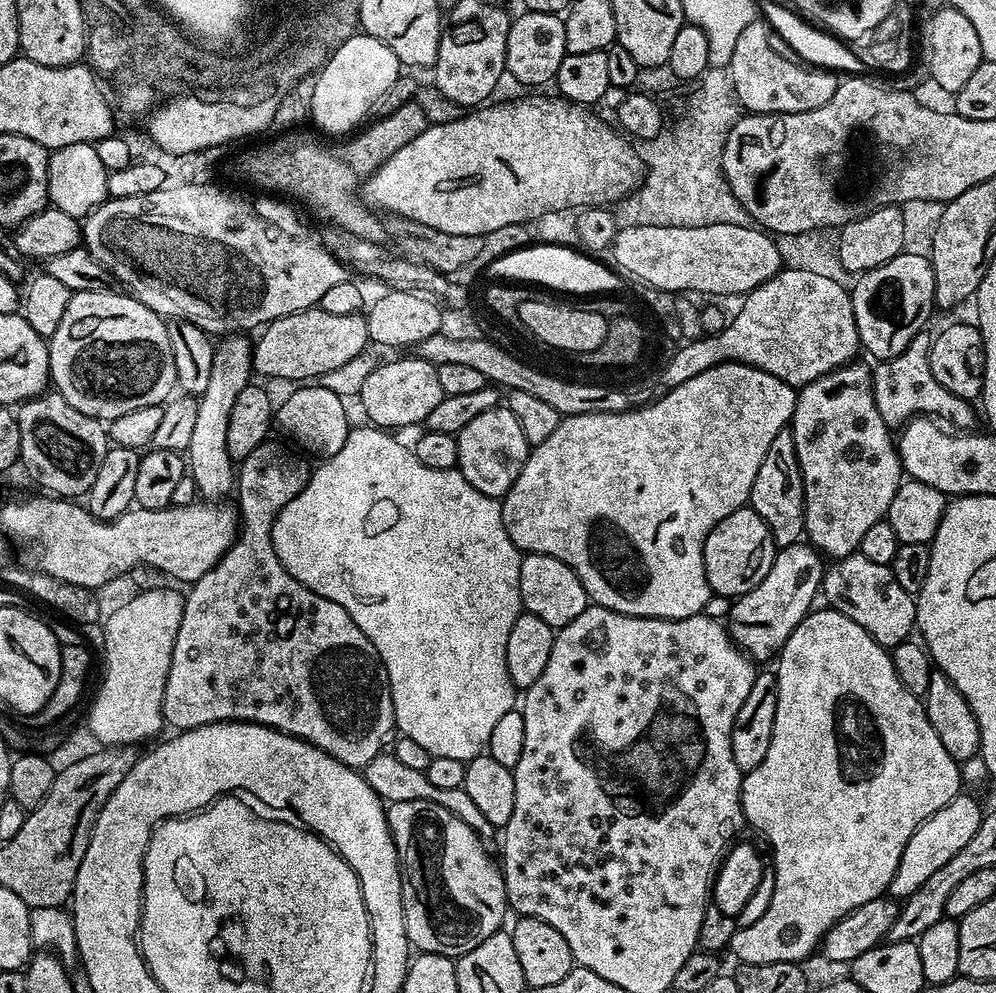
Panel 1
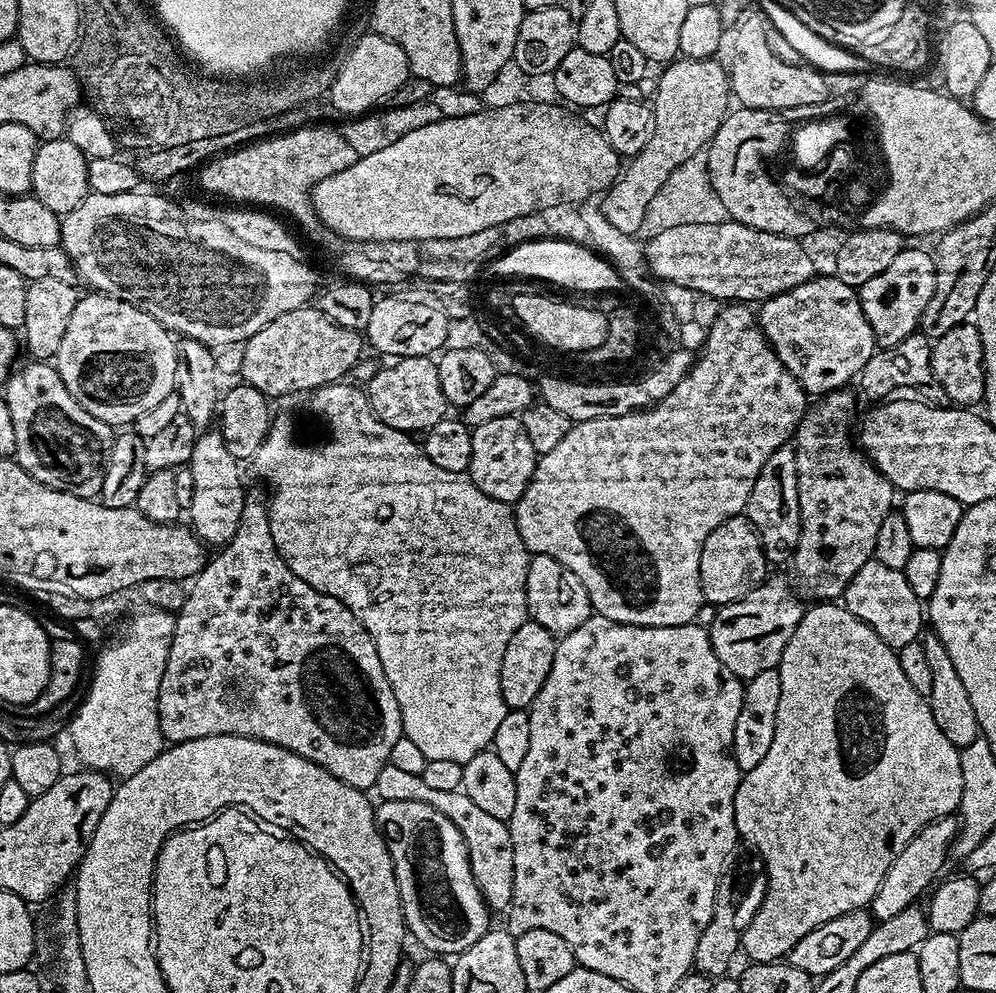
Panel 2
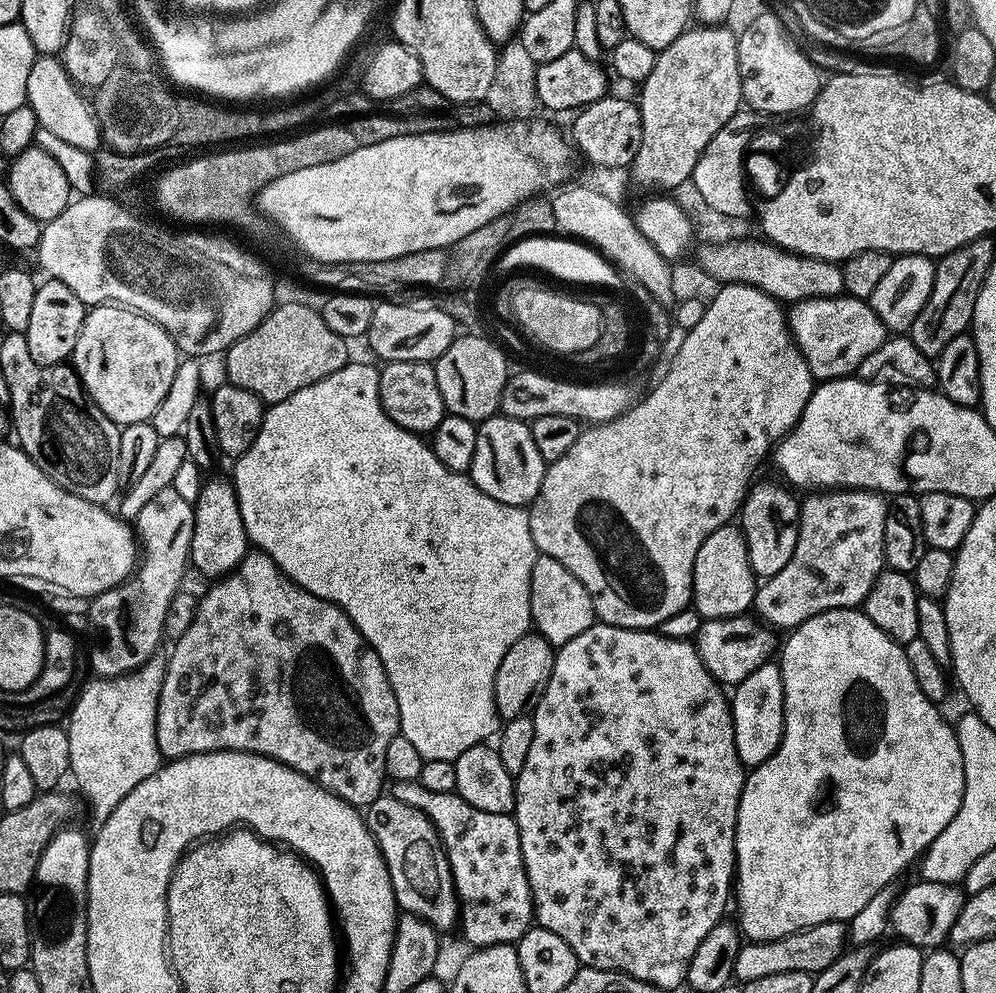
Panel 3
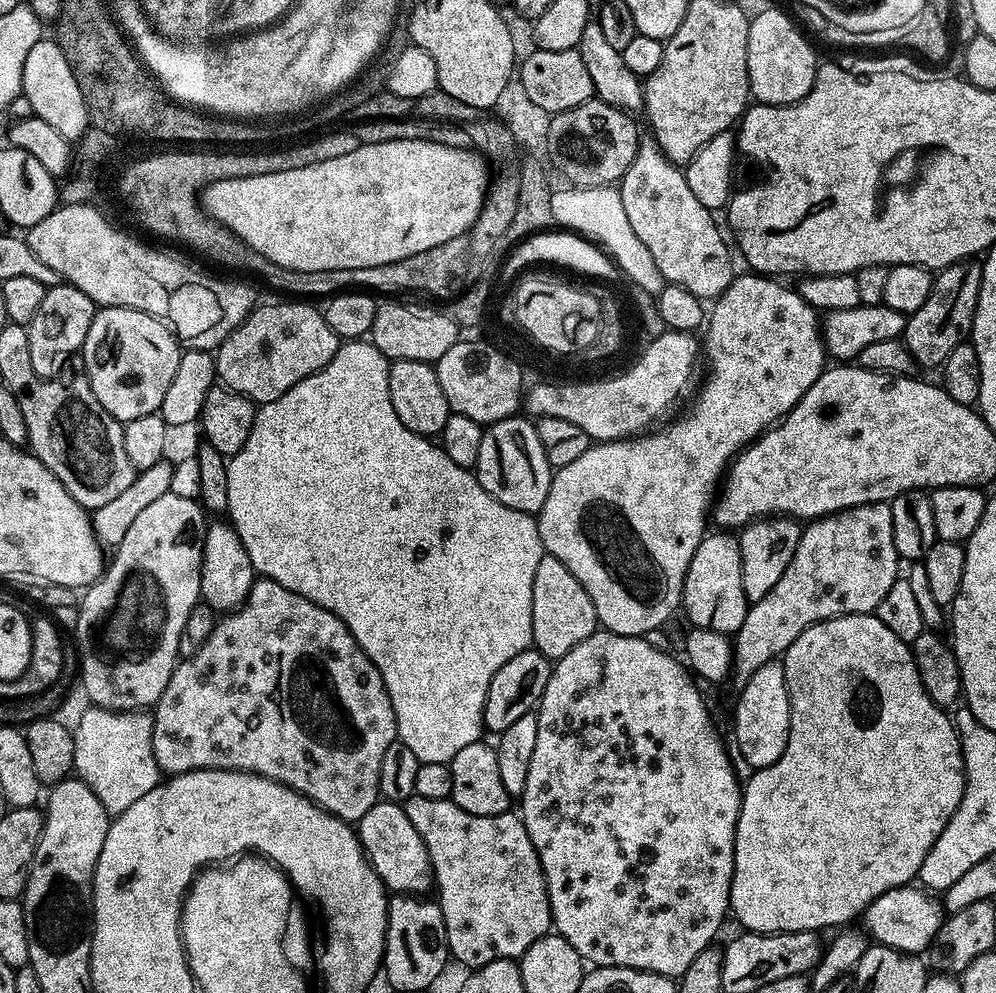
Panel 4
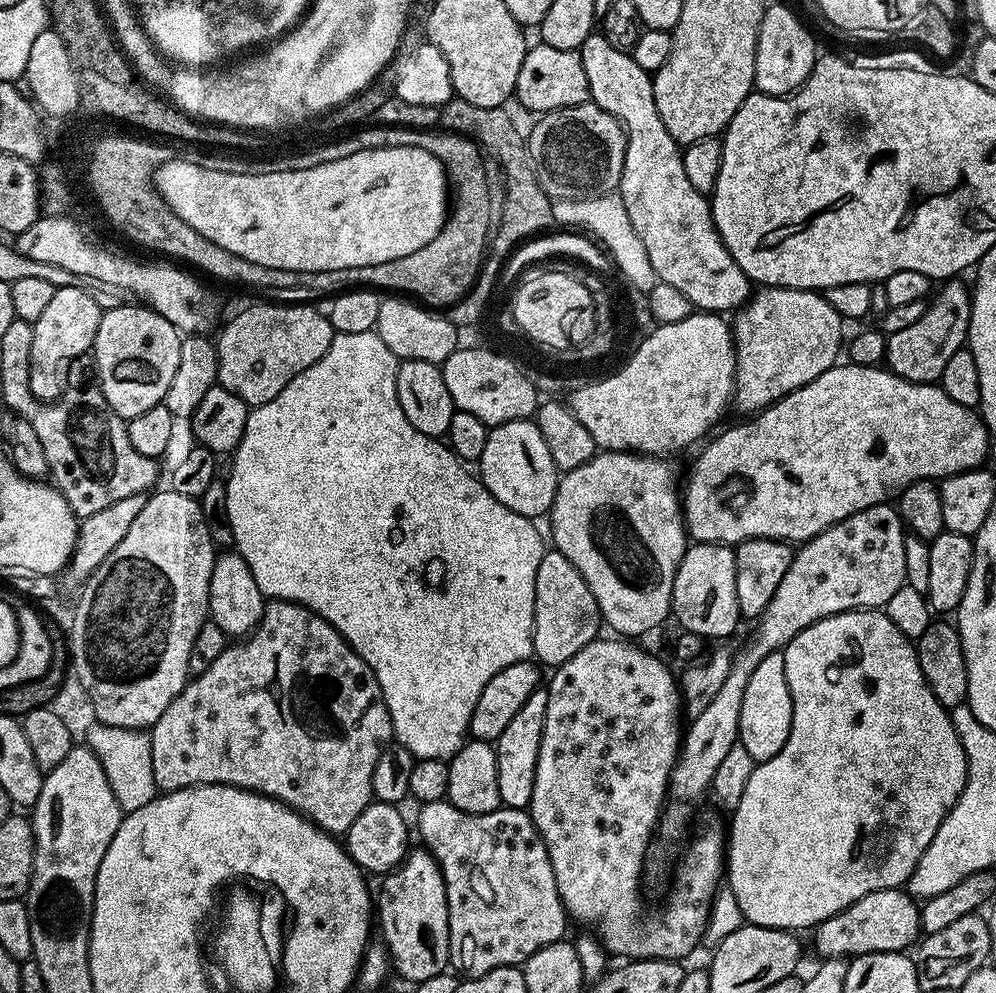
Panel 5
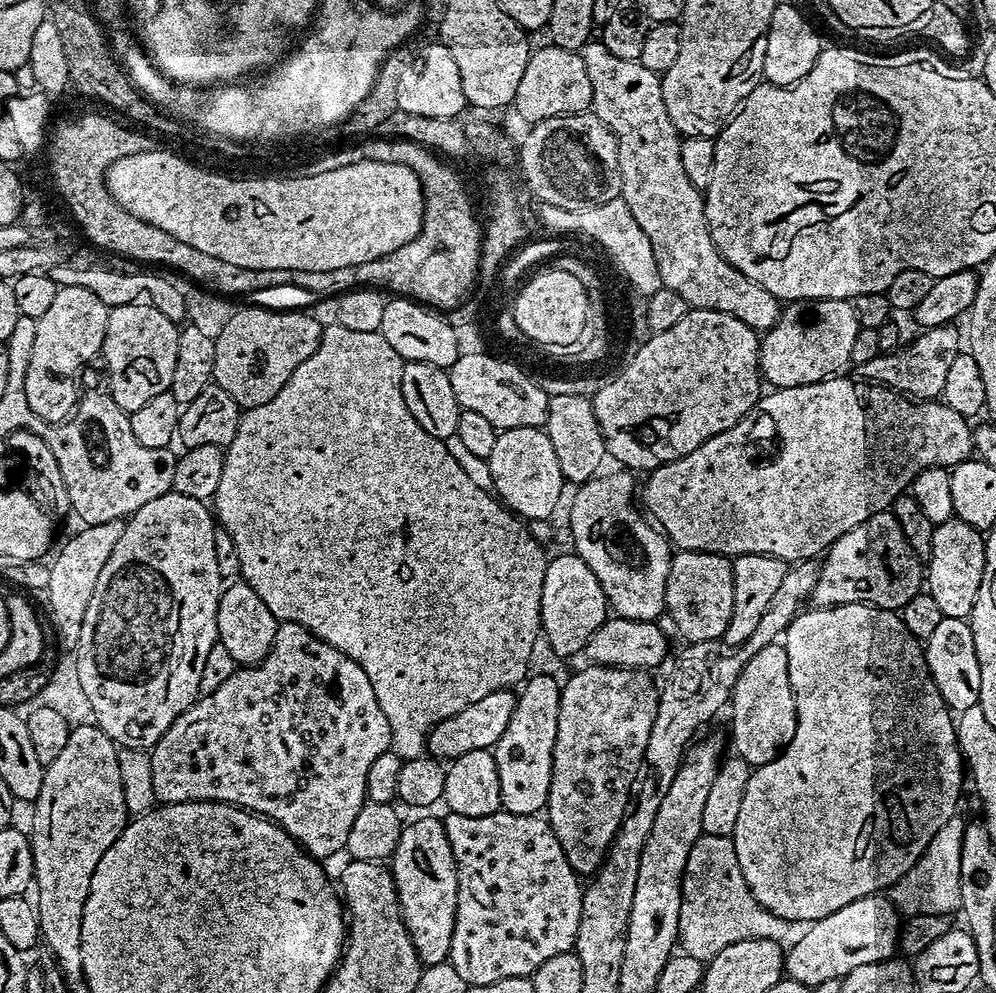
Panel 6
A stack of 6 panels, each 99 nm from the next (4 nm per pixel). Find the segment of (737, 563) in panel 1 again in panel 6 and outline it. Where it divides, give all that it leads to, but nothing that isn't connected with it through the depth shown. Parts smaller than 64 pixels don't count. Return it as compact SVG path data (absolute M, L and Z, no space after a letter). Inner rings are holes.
M677 551L672 557L666 582L664 606L672 615L676 628L688 642L721 639L734 610L734 578L732 560L716 552Z

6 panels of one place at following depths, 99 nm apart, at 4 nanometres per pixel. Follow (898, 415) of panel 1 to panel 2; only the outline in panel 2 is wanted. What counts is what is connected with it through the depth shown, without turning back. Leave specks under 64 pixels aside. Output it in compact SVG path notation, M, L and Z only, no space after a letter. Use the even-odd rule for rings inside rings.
M917 330L915 332L911 332L909 336L906 338L902 338L902 342L898 342L898 346L890 346L889 348L880 348L875 354L870 358L870 362L866 362L866 366L862 371L860 371L860 375L858 377L858 385L860 384L859 391L862 393L864 391L864 396L868 400L868 402L883 402L885 400L890 400L893 398L903 398L906 400L923 400L925 404L935 404L937 406L943 405L945 403L946 397L944 391L942 390L942 386L938 386L938 382L934 378L934 370L930 366L930 358L932 357L932 341L928 339L927 336L924 335L923 332Z

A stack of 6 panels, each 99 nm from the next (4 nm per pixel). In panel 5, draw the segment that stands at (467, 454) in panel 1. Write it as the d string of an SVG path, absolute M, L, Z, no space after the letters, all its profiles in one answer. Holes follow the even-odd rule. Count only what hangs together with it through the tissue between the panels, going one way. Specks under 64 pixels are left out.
M515 420L495 425L486 438L486 450L478 462L478 475L484 484L510 510L529 518L537 518L549 511L554 502L558 483L558 469L542 430L531 420Z

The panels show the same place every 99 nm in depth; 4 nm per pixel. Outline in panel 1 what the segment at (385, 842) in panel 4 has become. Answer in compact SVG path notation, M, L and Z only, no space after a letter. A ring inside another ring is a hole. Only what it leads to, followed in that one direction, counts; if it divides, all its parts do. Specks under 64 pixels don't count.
M415 800L388 804L388 829L396 844L402 878L402 910L406 918L408 942L416 952L433 952L459 958L465 956L478 942L486 942L490 934L501 931L504 915L509 915L508 895L504 874L499 863L492 861L484 849L485 841L462 818L450 814L446 806Z

